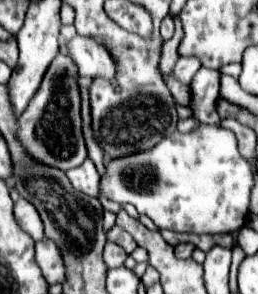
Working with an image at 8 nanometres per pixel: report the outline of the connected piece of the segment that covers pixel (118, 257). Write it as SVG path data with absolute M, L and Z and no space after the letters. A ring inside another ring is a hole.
M108 241L104 247L104 263L108 267L120 267L124 263L124 259L126 259L126 253L116 243Z

